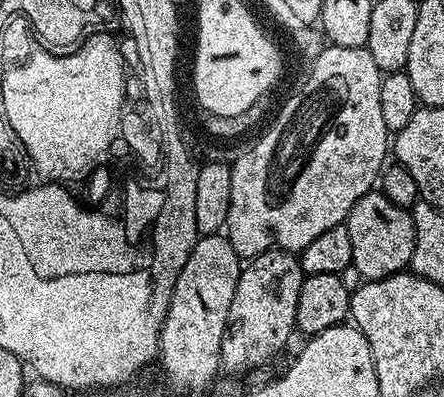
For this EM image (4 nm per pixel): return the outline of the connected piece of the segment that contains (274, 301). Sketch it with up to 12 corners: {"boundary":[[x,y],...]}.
{"boundary":[[261,253],[240,270],[222,366],[263,367],[296,330],[303,266]]}

